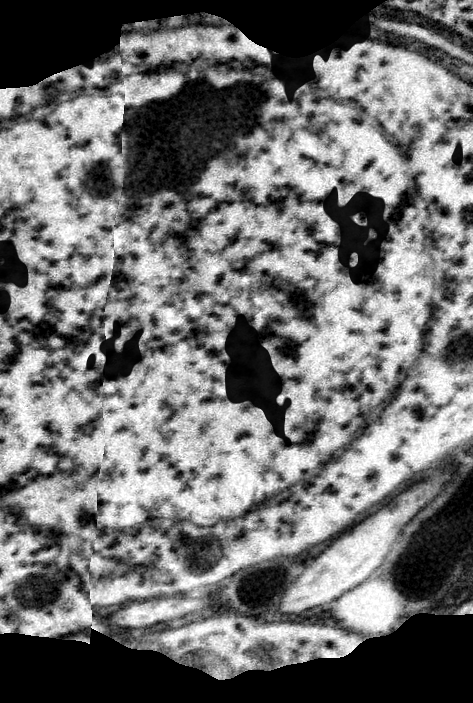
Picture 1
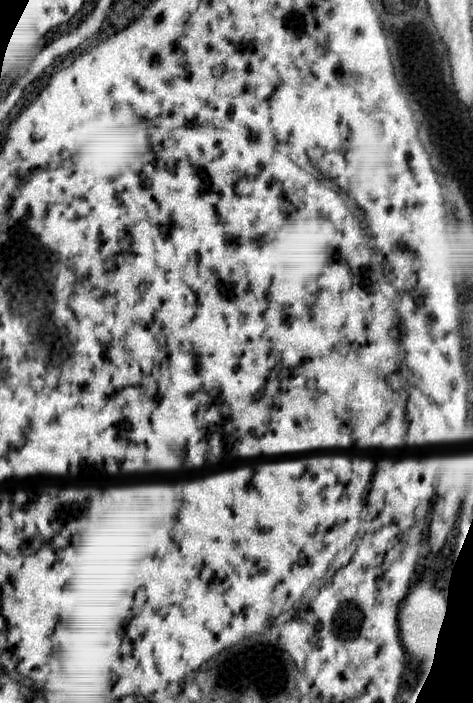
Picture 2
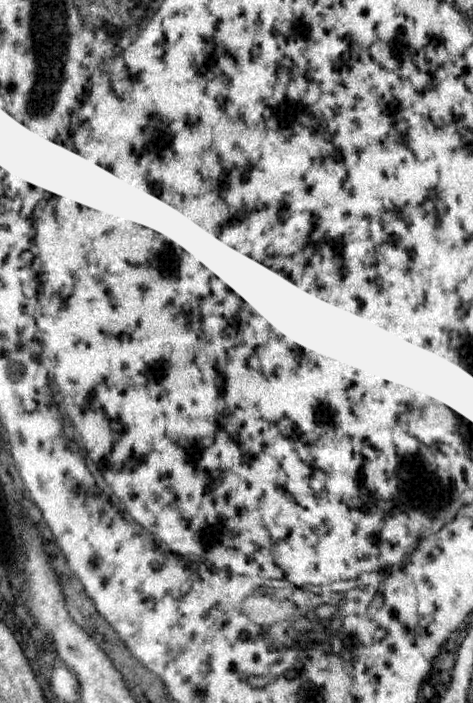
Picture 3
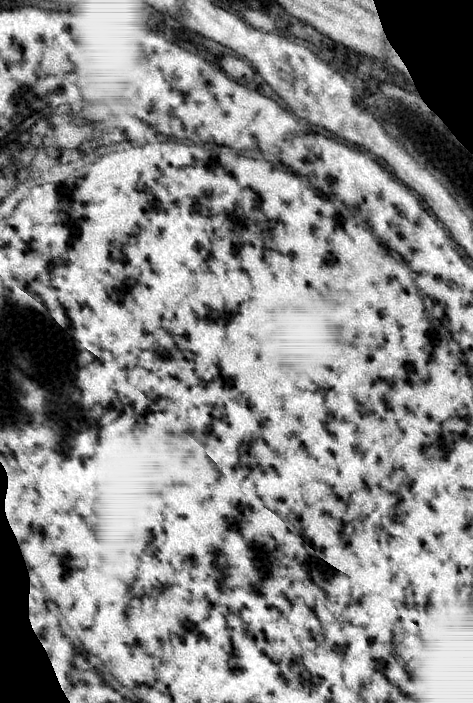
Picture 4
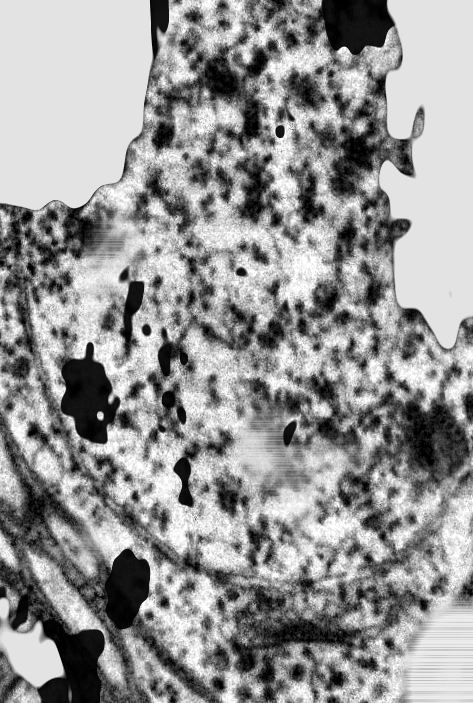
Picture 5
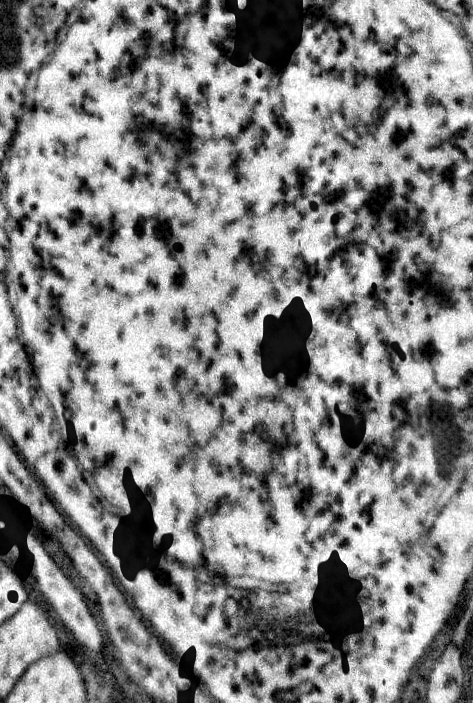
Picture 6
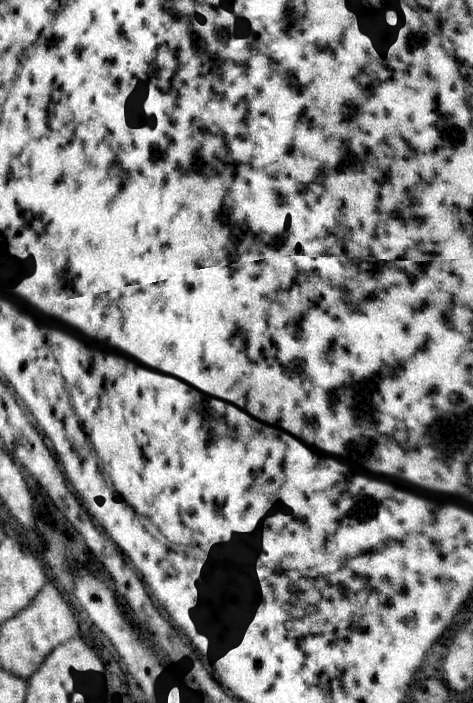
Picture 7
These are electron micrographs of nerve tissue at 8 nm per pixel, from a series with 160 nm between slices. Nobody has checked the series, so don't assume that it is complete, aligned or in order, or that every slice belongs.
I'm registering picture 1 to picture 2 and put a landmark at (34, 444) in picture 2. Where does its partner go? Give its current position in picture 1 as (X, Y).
(79, 211)

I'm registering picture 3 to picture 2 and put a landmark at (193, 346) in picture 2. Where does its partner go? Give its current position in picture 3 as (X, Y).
(279, 378)

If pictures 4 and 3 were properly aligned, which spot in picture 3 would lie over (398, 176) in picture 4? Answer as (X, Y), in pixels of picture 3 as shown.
(0, 428)

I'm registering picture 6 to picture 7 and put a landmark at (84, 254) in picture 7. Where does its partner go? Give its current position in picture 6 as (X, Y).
(105, 236)

